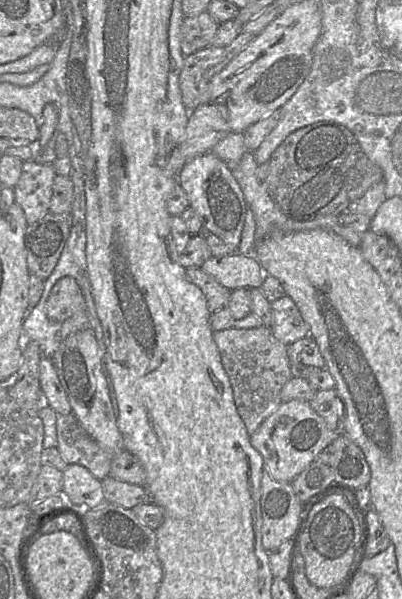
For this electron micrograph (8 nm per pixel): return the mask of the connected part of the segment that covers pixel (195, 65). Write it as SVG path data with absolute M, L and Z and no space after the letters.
M212 46L184 57L179 87L182 102L188 111L210 103L211 80L231 58L224 47Z

